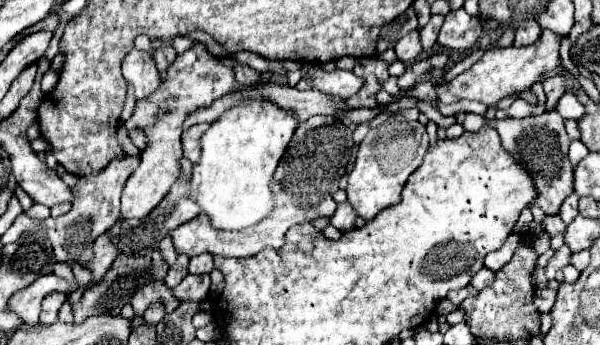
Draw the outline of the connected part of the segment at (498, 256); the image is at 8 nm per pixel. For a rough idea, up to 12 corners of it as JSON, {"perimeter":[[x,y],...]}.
{"perimeter":[[513,234],[499,250],[485,256],[485,268],[493,272],[511,260],[521,236]]}

